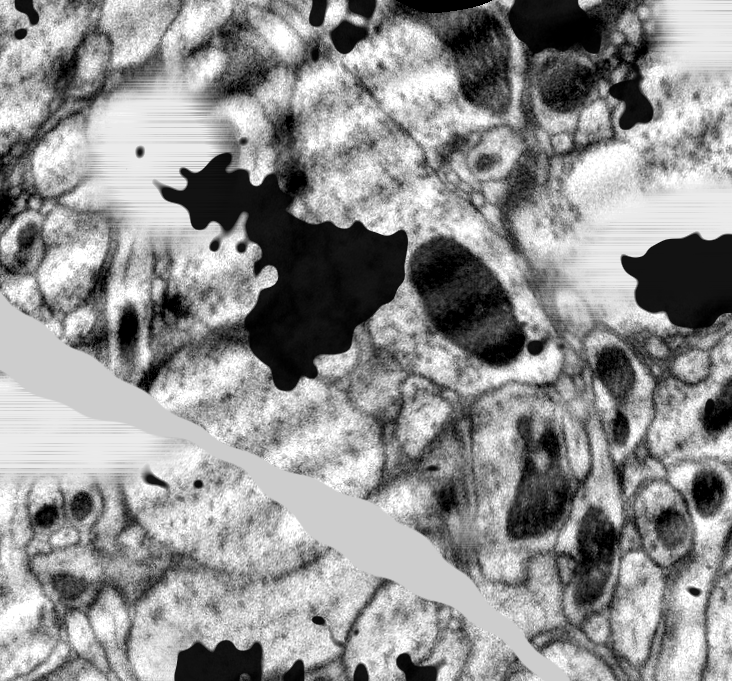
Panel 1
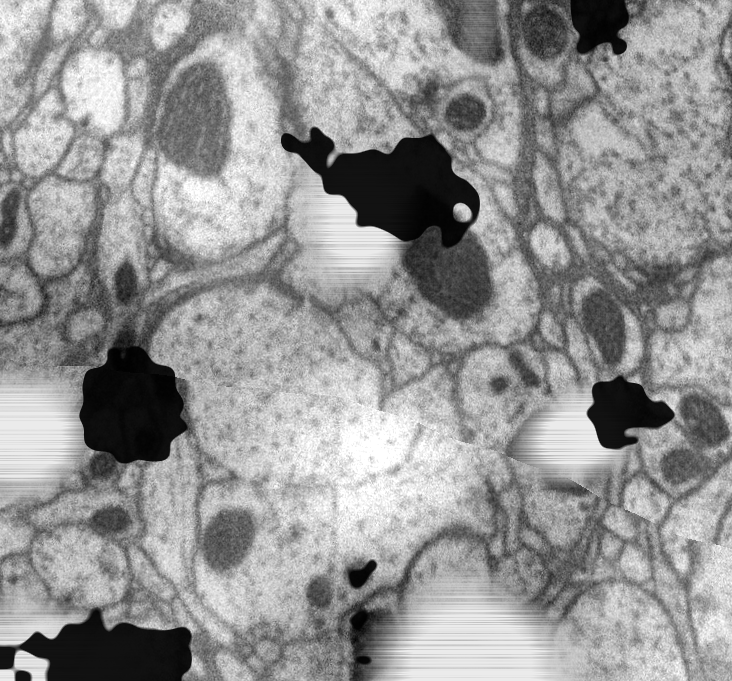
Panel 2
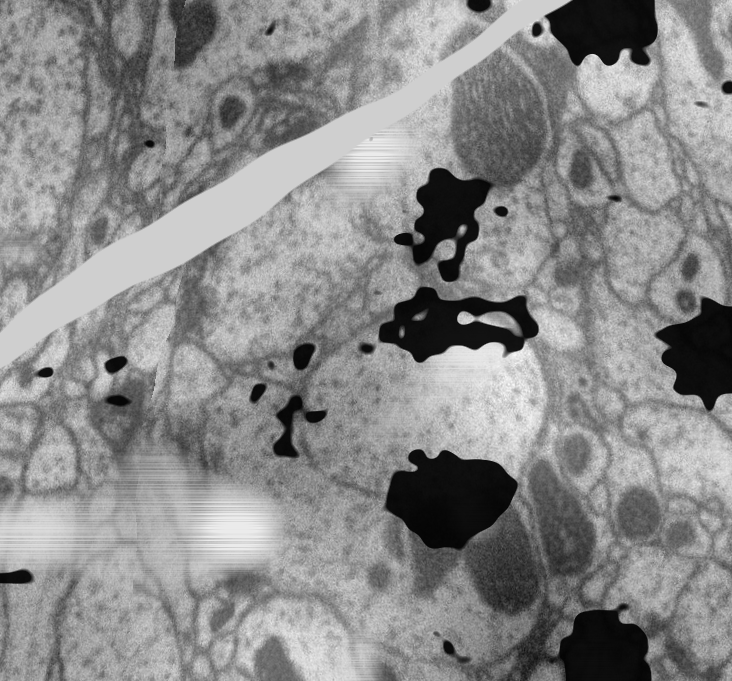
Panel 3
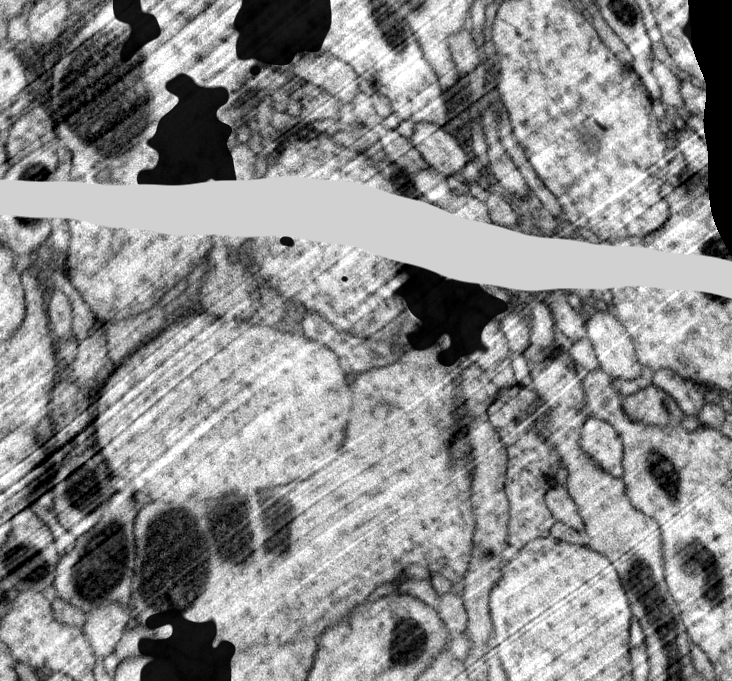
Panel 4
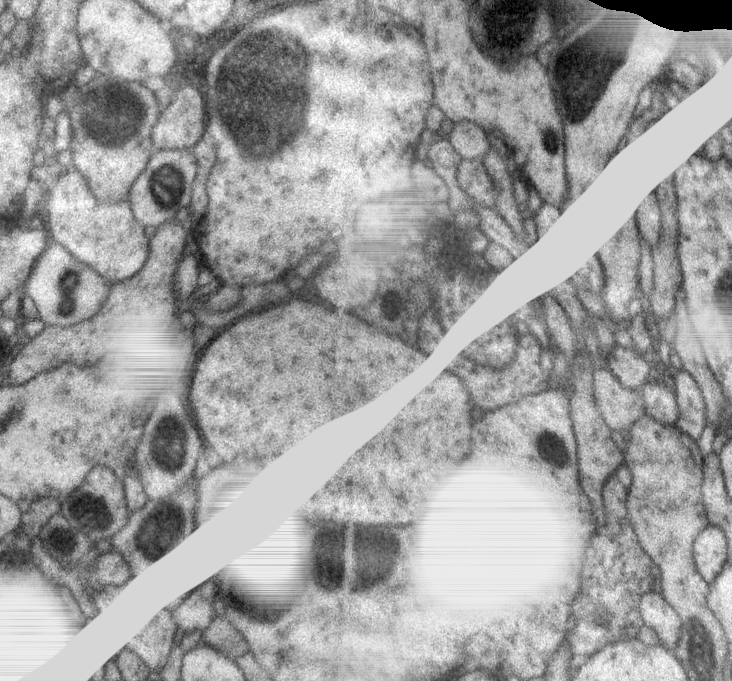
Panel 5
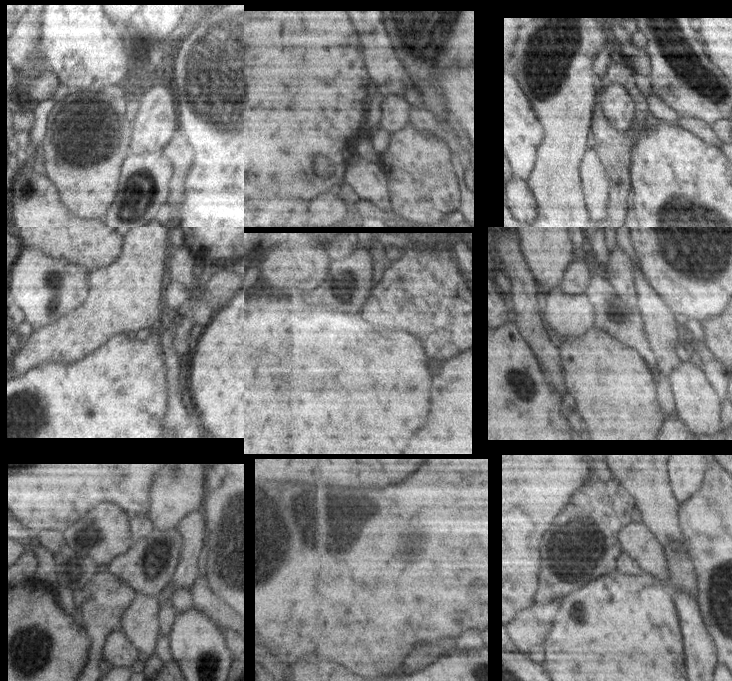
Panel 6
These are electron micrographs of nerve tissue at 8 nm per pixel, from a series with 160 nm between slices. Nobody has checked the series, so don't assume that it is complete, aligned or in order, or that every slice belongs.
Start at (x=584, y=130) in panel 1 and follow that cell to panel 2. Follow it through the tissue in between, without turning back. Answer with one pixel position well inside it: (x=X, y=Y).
(x=580, y=86)

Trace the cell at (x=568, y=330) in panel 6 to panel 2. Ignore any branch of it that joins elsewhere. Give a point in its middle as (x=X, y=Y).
(x=566, y=387)

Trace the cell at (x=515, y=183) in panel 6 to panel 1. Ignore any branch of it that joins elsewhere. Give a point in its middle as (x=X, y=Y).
(x=574, y=313)

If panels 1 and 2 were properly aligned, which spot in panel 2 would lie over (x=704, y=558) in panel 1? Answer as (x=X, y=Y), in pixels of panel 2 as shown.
(x=705, y=489)

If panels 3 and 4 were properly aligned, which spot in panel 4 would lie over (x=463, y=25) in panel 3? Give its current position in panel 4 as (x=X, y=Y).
(x=113, y=37)

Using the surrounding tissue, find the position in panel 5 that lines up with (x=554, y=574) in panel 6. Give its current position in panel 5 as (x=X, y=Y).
(x=574, y=637)

